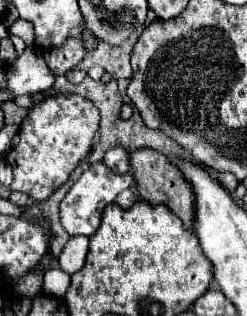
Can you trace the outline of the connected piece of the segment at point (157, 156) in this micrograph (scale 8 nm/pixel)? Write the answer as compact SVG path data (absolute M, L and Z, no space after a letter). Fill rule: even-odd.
M135 149L129 155L129 163L131 163L131 173L135 167L135 185L139 191L141 199L147 199L151 203L165 203L183 223L187 229L193 229L193 195L191 195L191 187L185 183L185 179L181 179L181 173L177 171L177 167L173 167L169 163L169 159L153 149Z

